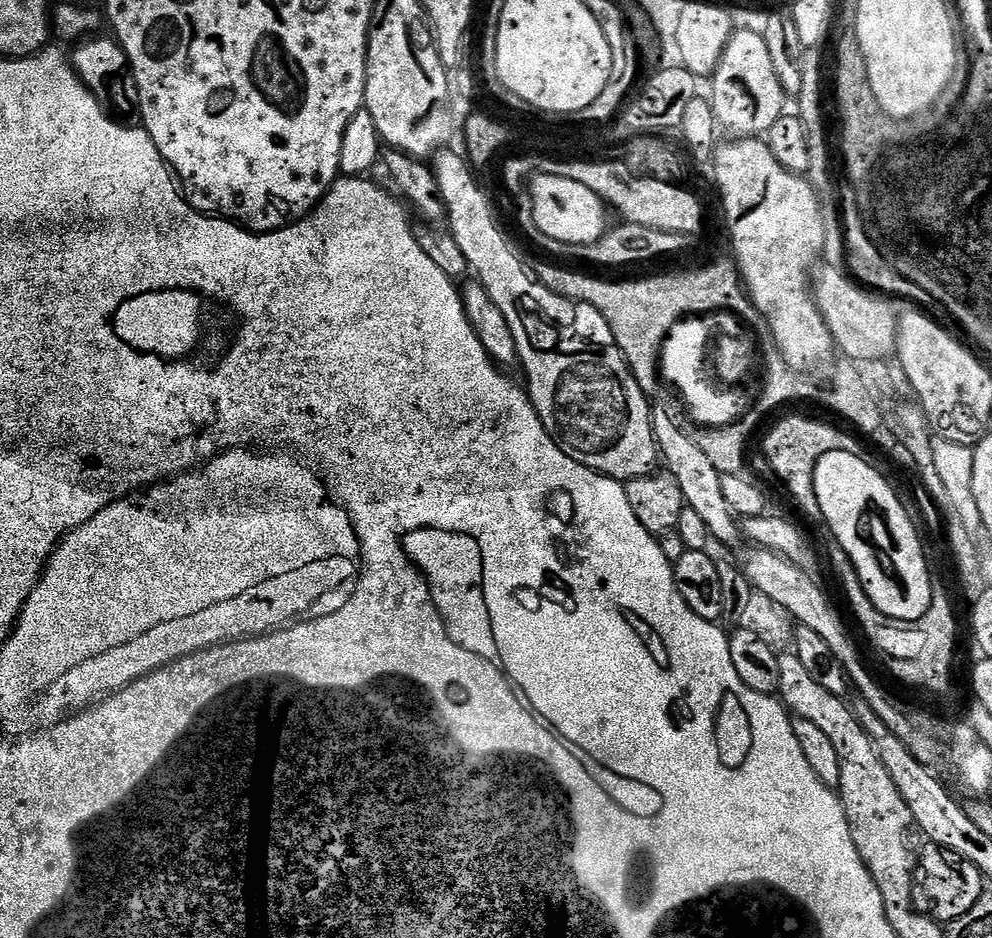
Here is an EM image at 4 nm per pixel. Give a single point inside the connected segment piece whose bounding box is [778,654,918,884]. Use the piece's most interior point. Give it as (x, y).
(877, 815)

